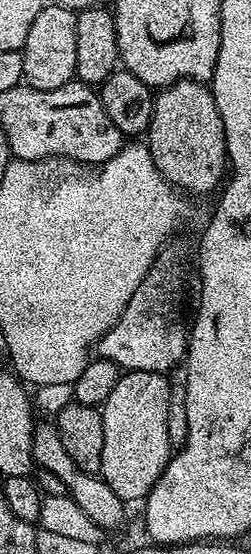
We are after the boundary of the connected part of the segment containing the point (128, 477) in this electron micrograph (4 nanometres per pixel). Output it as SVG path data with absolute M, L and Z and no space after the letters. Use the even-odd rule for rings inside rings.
M127 371L100 408L103 421L103 461L100 476L119 498L144 500L169 464L167 433L170 380L160 371Z

